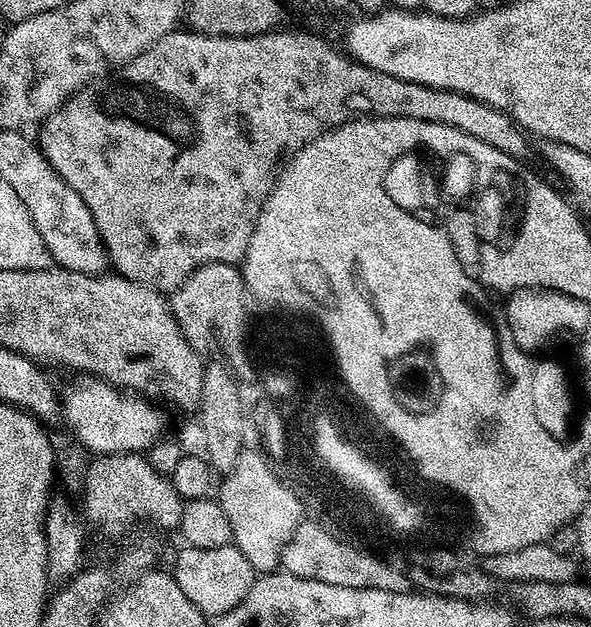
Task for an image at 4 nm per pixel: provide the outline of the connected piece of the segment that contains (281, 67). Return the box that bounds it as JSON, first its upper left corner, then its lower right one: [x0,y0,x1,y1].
[40,30,530,294]

